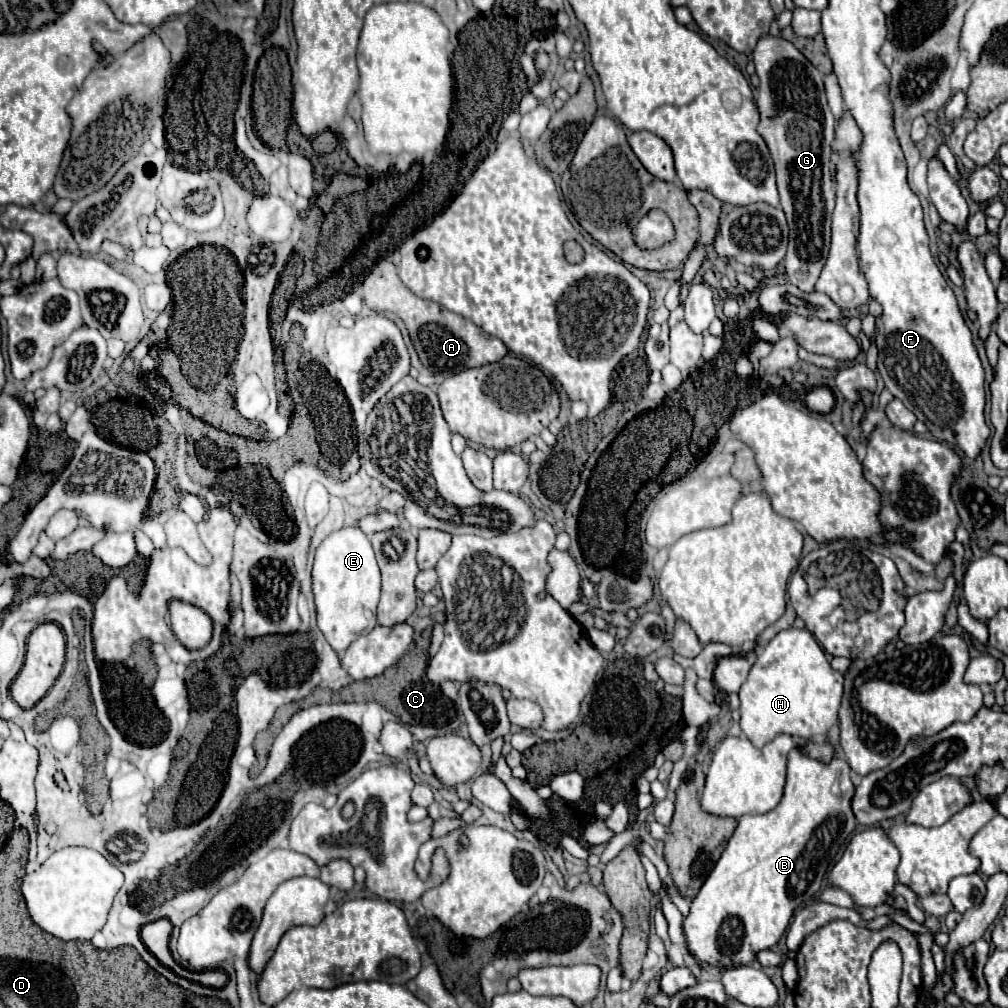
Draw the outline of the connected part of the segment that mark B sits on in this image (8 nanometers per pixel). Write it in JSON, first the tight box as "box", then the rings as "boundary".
{"box":[683,749,857,971],"boundary":[[[797,749],[791,751],[787,763],[787,785],[781,803],[769,813],[745,815],[739,819],[725,851],[691,901],[689,915],[683,919],[687,949],[699,963],[709,963],[721,971],[753,965],[759,951],[771,949],[779,943],[795,909],[819,893],[827,865],[857,825],[851,813],[851,797],[853,783],[849,779],[849,765],[839,753],[829,765],[823,765],[805,757]]]}

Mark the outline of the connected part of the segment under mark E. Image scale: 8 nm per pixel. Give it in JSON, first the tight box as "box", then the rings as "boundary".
{"box":[313,527,381,653],"boundary":[[[343,527],[319,545],[313,565],[317,625],[337,653],[343,653],[361,633],[369,633],[377,625],[379,591],[381,573],[375,551],[369,537],[359,527]]]}

